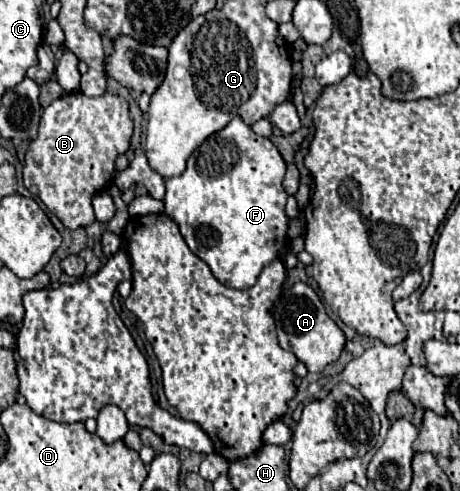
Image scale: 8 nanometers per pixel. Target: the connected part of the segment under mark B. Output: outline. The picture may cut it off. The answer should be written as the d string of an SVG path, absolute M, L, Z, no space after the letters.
M74 91L52 101L40 119L38 137L28 145L24 163L24 185L40 197L66 229L74 231L96 221L92 197L102 193L114 181L116 157L126 155L134 123L130 119L128 101L106 91L100 97L88 97Z

